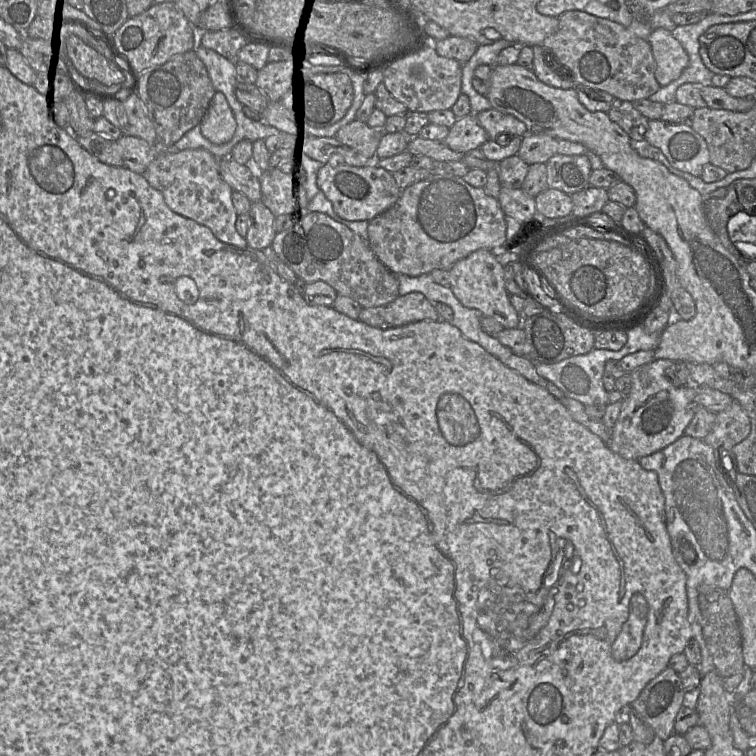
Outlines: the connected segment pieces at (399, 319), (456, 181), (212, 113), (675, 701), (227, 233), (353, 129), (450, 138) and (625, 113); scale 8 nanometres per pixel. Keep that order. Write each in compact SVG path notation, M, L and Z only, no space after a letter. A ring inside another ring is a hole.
M420 292L399 295L394 301L384 306L362 307L359 316L359 320L363 323L380 329L439 319L435 305Z
M432 171L432 175L428 178L415 183L402 190L397 202L382 214L376 216L369 221L368 224L368 238L367 243L375 253L376 257L394 274L405 274L408 276L420 276L422 274L430 273L435 269L448 270L459 260L467 257L472 252L479 249L487 249L490 251L501 250L507 245L506 230L507 224L505 220L505 213L501 208L498 199L489 196L484 188L476 188L468 184L462 177L458 177L444 171Z
M216 91L199 126L202 135L214 144L226 143L234 137L237 122L223 93Z
M668 666L647 683L637 699L630 705L654 730L656 736L659 736L665 741L674 734L675 719L678 711L682 707L684 694L685 690L682 686L679 673Z
M203 148L162 151L149 164L144 176L162 193L172 211L208 227L221 242L238 248L248 246L246 239L236 230L238 214L232 202L233 190L220 175L219 159L209 151Z
M355 119L342 127L336 137L358 154L368 159L375 159L376 150L384 133L385 129L378 131L369 127L367 123Z
M474 114L459 118L449 128L449 133L445 138L448 147L460 153L467 153L473 149L480 148L488 140L488 134L479 125Z
M614 98L607 114L629 135L630 139L636 141L644 139L649 120L633 107L632 102Z

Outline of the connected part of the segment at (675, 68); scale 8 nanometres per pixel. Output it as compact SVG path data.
M664 28L655 29L648 41L656 63L656 80L660 86L666 86L680 77L688 65L688 55L672 33Z

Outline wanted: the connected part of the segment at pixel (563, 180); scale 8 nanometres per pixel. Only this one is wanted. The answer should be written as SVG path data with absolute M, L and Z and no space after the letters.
M556 154L547 162L548 187L572 195L589 186L592 167L585 155Z

